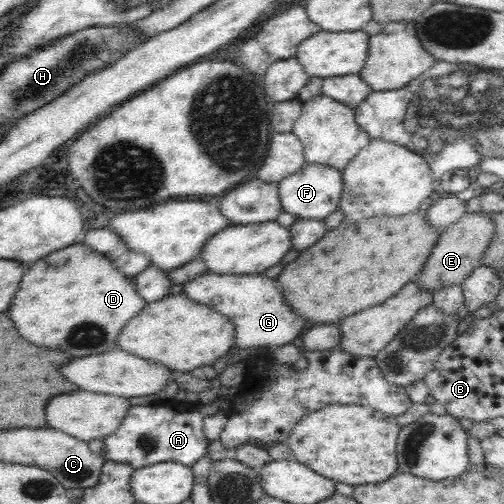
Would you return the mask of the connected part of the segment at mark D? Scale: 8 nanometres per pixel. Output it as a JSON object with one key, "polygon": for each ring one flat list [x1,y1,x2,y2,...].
{"polygon":[[83,242,50,252,29,264,22,279,7,310,20,336,36,346,60,348,72,357,90,356,116,349,117,336,124,324,148,303,136,292,134,278,124,275,108,257,92,252]]}

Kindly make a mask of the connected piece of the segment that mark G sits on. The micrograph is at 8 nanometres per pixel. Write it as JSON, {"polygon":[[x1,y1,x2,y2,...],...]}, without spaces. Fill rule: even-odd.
{"polygon":[[206,271,192,282,184,284,182,292,194,302,204,304,228,317,234,325,234,348,267,347,277,348,291,343,310,324,292,314,285,303,282,288,276,278,260,275,228,275]]}

